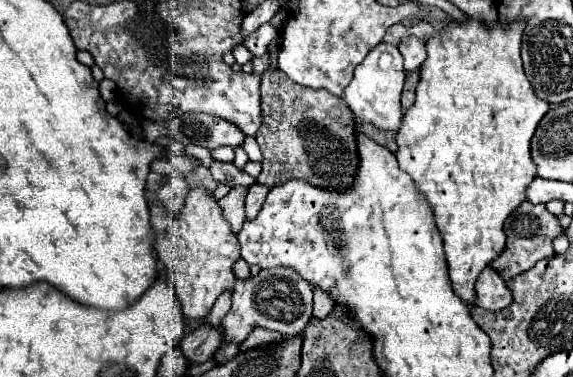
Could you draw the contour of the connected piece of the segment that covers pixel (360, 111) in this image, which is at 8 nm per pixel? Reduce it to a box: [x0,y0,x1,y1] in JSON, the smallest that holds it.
[343,42,405,130]

